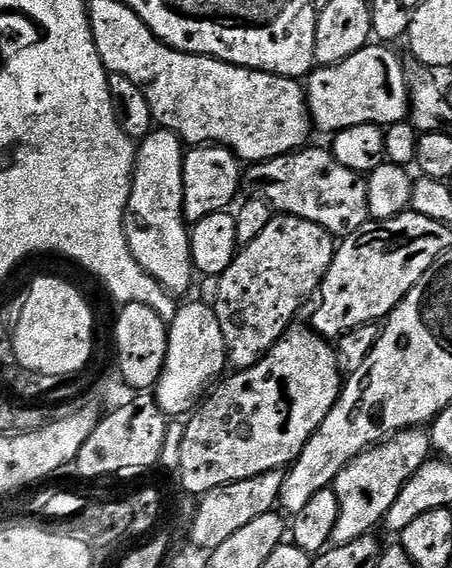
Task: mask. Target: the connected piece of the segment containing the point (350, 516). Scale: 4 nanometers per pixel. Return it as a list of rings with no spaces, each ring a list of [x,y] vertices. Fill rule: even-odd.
[[[407,430],[395,432],[393,436],[375,444],[348,462],[332,485],[340,506],[340,516],[336,518],[336,528],[332,530],[334,544],[347,544],[356,538],[375,531],[374,527],[385,521],[392,502],[400,494],[404,482],[420,470],[420,466],[431,453],[430,438],[425,431]]]

